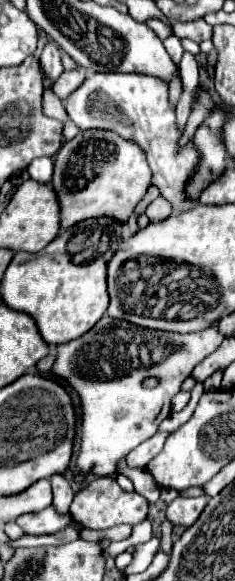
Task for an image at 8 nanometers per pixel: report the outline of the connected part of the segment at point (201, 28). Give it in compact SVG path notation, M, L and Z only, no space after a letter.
M204 19L190 21L190 23L176 23L172 29L174 29L174 35L180 37L180 39L188 37L188 39L192 39L196 43L212 39L212 27Z

